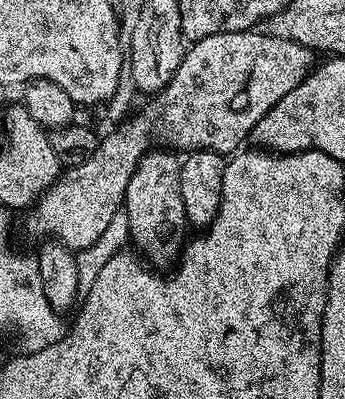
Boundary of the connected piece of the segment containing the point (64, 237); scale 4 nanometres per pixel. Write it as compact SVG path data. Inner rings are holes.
M257 29L240 32L220 32L216 36L204 36L204 40L189 43L186 54L176 68L176 76L157 94L135 118L130 118L119 130L103 137L98 144L98 151L84 164L69 167L58 175L58 180L48 187L46 193L29 207L26 218L26 230L30 234L53 236L73 252L87 250L94 246L100 236L112 224L112 216L123 209L126 201L128 180L136 172L136 164L147 150L155 144L173 148L178 152L192 150L211 150L223 156L233 155L243 149L242 141L254 133L256 124L277 102L284 100L296 84L300 84L316 65L315 51L304 48L287 38L277 38Z

